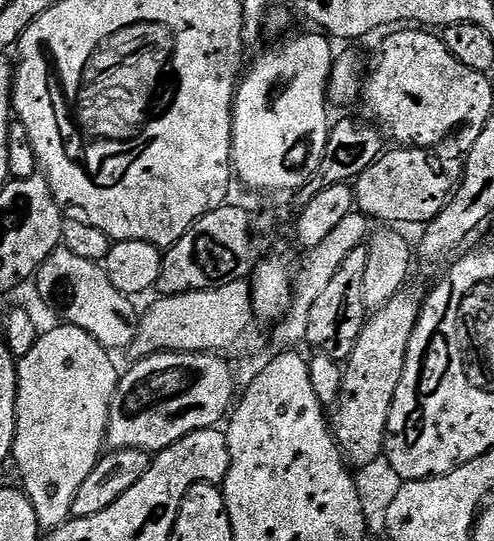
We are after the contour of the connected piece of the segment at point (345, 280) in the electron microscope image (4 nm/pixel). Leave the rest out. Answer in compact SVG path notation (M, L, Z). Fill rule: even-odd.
M365 246L352 250L344 258L340 270L332 282L316 298L312 314L308 314L308 330L305 343L311 344L323 356L330 356L339 362L345 361L356 346L368 319L368 309L364 302L364 269L368 266L368 250Z

